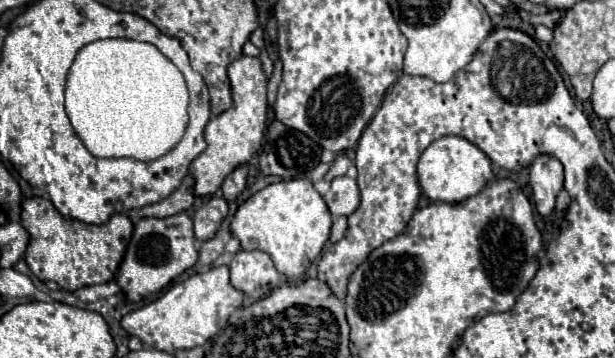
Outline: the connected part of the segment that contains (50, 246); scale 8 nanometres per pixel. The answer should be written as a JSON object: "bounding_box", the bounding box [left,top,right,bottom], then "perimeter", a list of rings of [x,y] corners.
{"bounding_box":[20,197,132,291],"perimeter":[[[42,197],[24,199],[20,219],[22,227],[30,233],[30,243],[24,253],[30,271],[40,281],[56,281],[66,291],[112,281],[132,235],[132,221],[122,213],[112,215],[108,223],[88,225],[60,215],[54,205]]]}

